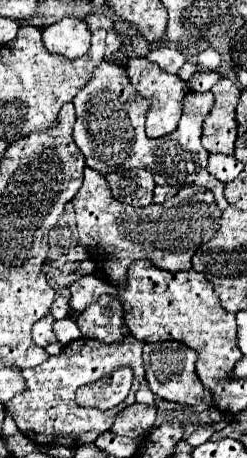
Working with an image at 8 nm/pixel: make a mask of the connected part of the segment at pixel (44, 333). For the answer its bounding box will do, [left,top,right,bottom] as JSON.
[32,315,60,347]

